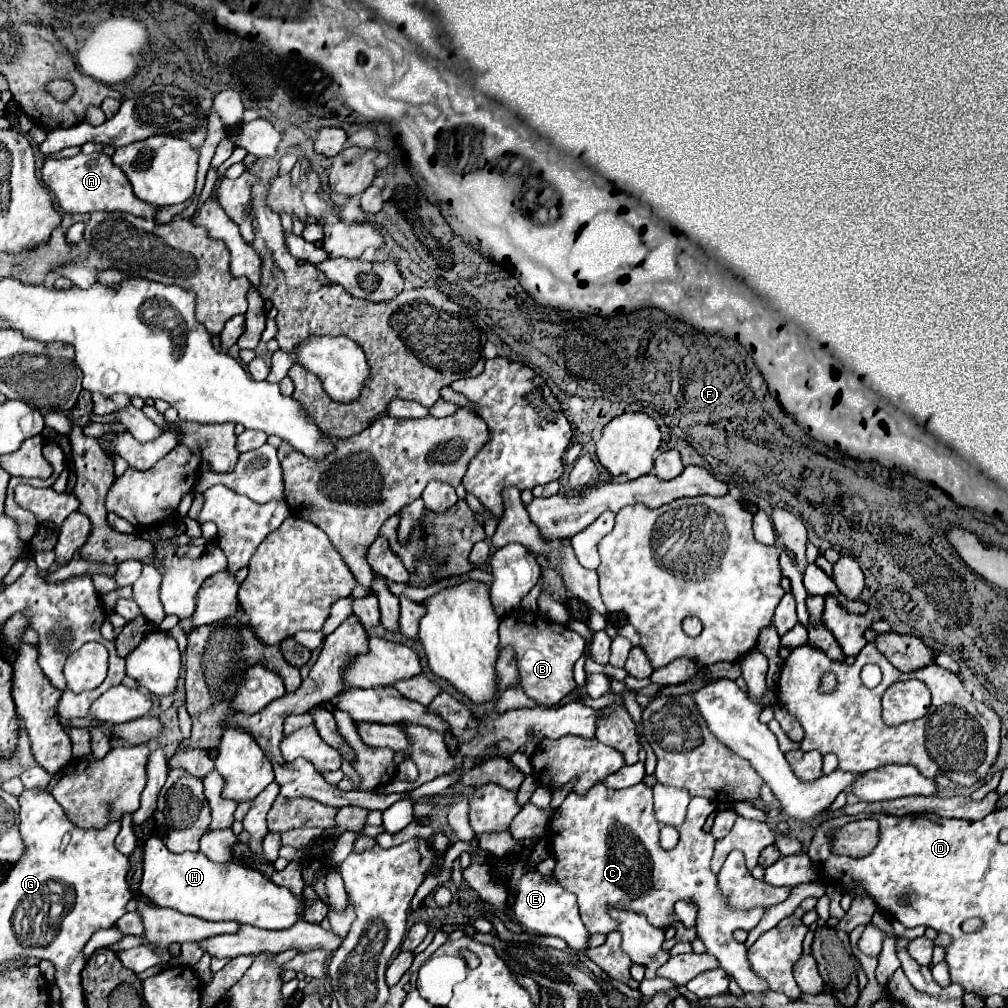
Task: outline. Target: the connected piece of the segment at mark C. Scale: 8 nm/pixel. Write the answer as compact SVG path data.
M640 783L620 791L594 785L588 793L584 793L584 797L570 793L554 811L548 829L556 857L554 877L562 887L578 897L582 923L588 933L616 931L616 921L608 917L608 909L628 909L630 913L646 915L650 925L668 929L672 925L676 901L694 903L698 907L696 931L704 941L706 951L718 957L720 967L740 985L744 993L764 995L770 991L768 983L754 973L744 943L738 943L732 933L736 929L754 929L766 909L732 909L720 893L716 875L710 871L716 839L704 831L704 823L714 809L714 801L708 801L706 797L692 797L678 845L672 851L664 851L658 843L660 825L654 819L652 789L648 785Z

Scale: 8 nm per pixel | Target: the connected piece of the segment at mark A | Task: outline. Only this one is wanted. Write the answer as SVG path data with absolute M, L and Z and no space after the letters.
M78 153L72 159L46 159L42 167L42 181L48 189L52 189L58 205L66 213L94 213L94 211L124 211L144 219L156 219L156 211L160 207L152 207L146 201L140 201L126 175L112 165L110 157L104 153L82 155Z

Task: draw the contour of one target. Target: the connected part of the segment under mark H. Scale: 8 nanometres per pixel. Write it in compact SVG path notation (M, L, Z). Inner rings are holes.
M150 837L146 841L142 869L144 869L144 875L142 875L140 891L148 899L152 899L158 907L170 907L170 909L176 909L184 915L196 915L196 917L206 919L206 921L237 921L242 925L248 923L248 925L262 927L262 929L288 929L290 925L294 925L296 921L300 921L304 917L306 899L294 895L286 887L272 883L260 871L256 871L252 867L244 867L236 861L214 863L202 851L198 851L198 853L178 853L176 855L176 853L168 851L168 847L164 845L164 841L160 837Z

